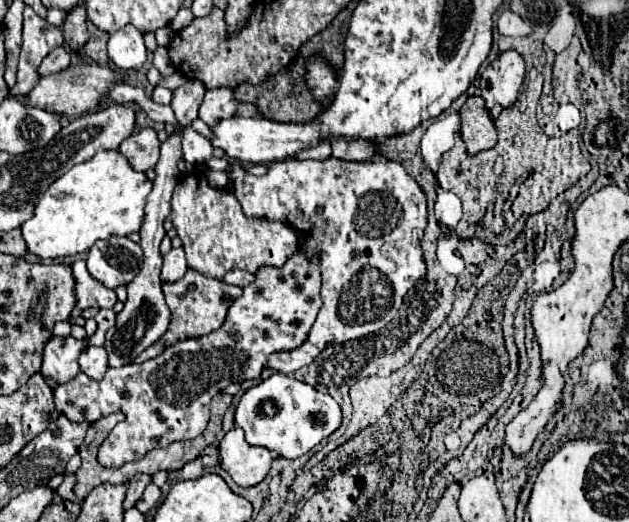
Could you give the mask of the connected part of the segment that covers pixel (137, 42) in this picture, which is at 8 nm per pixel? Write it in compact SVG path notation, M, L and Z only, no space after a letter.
M134 26L110 34L108 56L120 70L138 70L146 62L146 46L142 34Z

